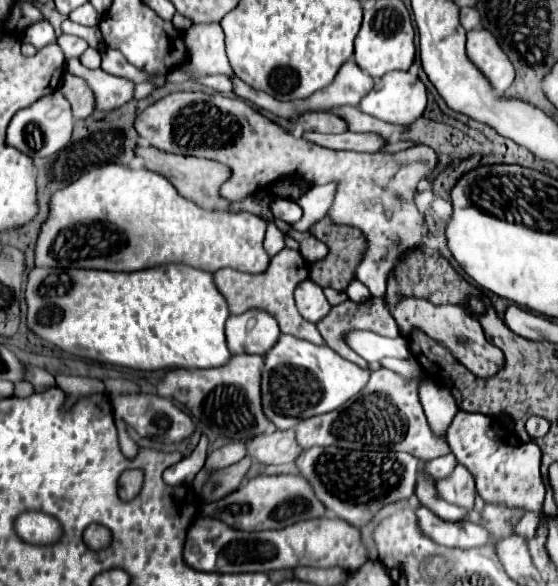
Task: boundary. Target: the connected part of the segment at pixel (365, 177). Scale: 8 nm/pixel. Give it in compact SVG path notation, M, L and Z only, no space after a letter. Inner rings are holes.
M173 92L157 100L137 116L135 128L143 140L163 152L211 158L229 166L231 176L221 186L221 196L225 196L229 202L241 202L287 176L299 176L313 186L335 182L339 188L327 216L335 224L355 226L365 234L369 246L355 276L369 288L373 296L385 296L387 278L405 252L423 248L423 240L427 236L425 216L415 204L415 194L419 182L435 170L439 158L429 146L415 146L395 154L379 152L383 146L387 146L391 136L397 132L401 134L407 126L381 122L353 106L341 106L331 112L345 118L349 122L349 130L353 130L345 134L321 134L321 144L333 144L333 150L313 144L313 136L309 136L311 142L305 138L295 138L291 132L259 114L241 98L205 92ZM369 132L377 132L387 140L381 140L381 136L369 136Z

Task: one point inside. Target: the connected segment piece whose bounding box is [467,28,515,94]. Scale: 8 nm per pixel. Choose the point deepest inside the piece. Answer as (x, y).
(482, 49)

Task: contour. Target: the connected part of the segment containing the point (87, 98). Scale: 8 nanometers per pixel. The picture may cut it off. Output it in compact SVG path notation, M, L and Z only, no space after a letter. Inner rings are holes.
M65 72L63 84L61 84L59 90L61 90L61 92L65 94L65 98L71 102L75 120L83 120L83 118L87 118L87 116L95 110L93 90L91 90L89 84L85 84L85 80L81 80L79 76L73 76L73 74Z

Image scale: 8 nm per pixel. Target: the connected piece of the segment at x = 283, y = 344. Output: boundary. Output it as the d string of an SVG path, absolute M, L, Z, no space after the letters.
M283 334L265 356L263 368L263 412L279 428L289 430L303 418L325 414L343 406L367 382L371 370L359 368L333 352L327 344L311 344L307 340Z

